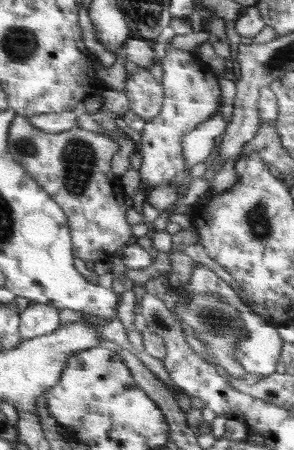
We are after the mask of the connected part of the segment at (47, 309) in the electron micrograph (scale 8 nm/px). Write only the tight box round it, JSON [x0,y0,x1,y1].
[20,303,62,341]

